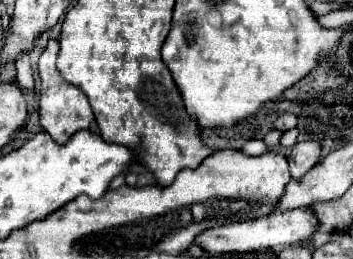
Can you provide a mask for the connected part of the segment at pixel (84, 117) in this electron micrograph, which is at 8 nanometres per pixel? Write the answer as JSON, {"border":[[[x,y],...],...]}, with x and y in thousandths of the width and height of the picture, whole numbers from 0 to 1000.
{"border":[[[136,151],[136,181],[125,189],[108,266],[113,266],[113,313],[119,313],[119,359],[113,359],[113,483],[125,506],[147,521],[159,552],[181,552],[198,537],[204,514],[227,498],[255,498],[266,475],[266,436],[255,421],[249,375],[215,344],[215,328],[193,328],[181,297],[170,297],[170,274],[159,266],[159,220],[164,220],[164,158]]]}

